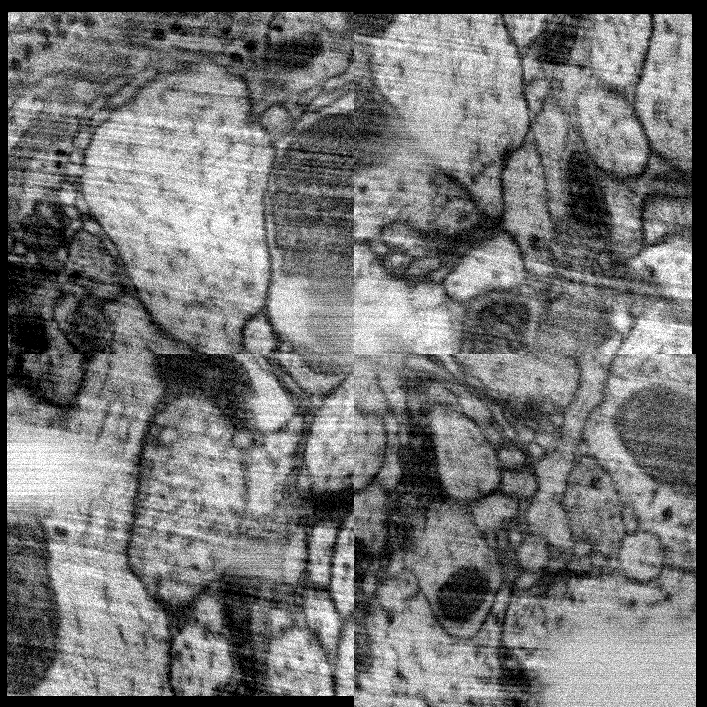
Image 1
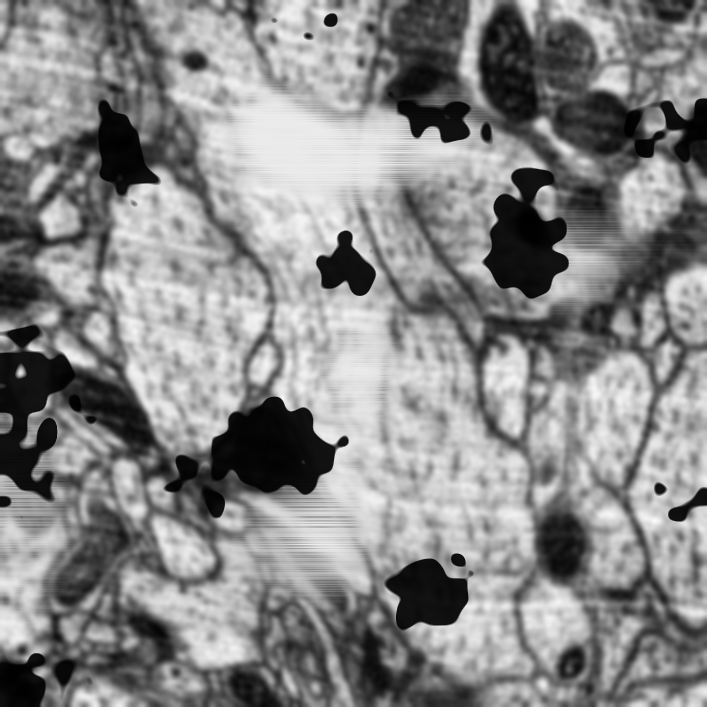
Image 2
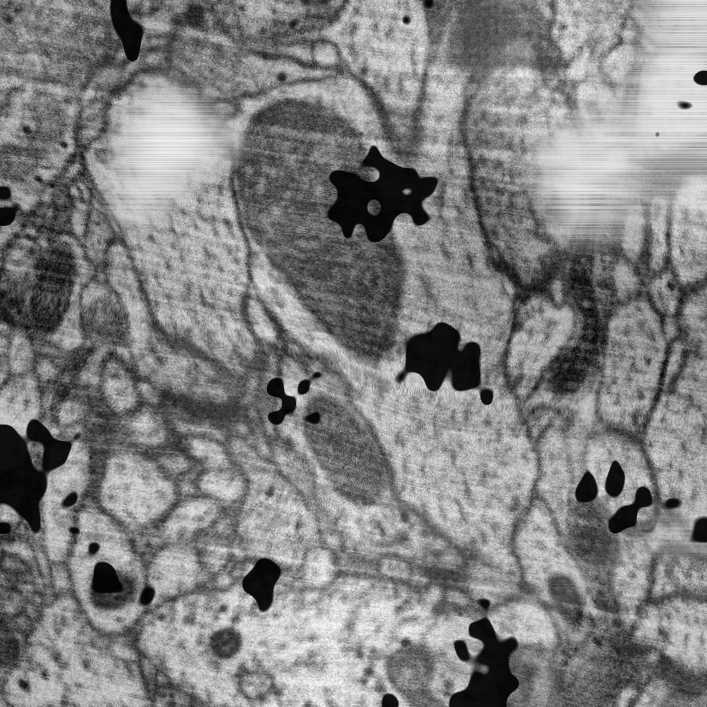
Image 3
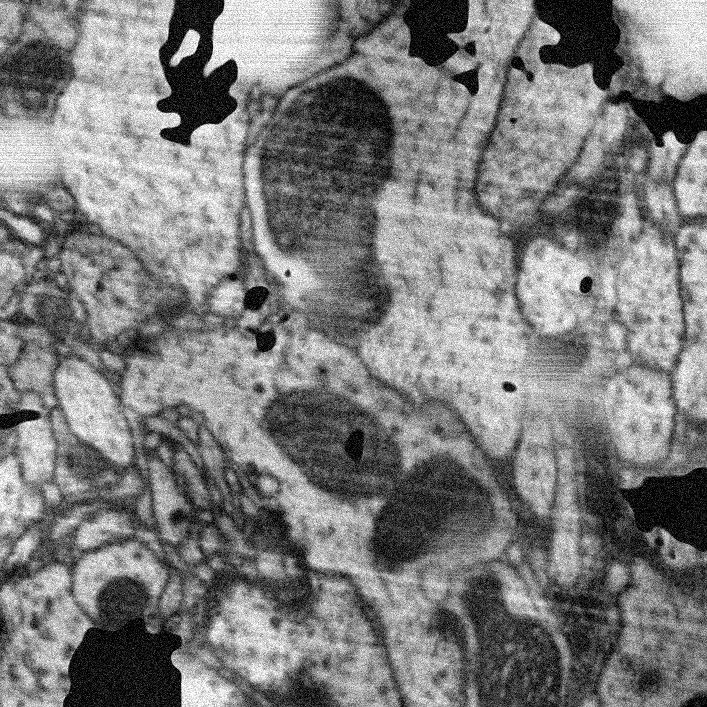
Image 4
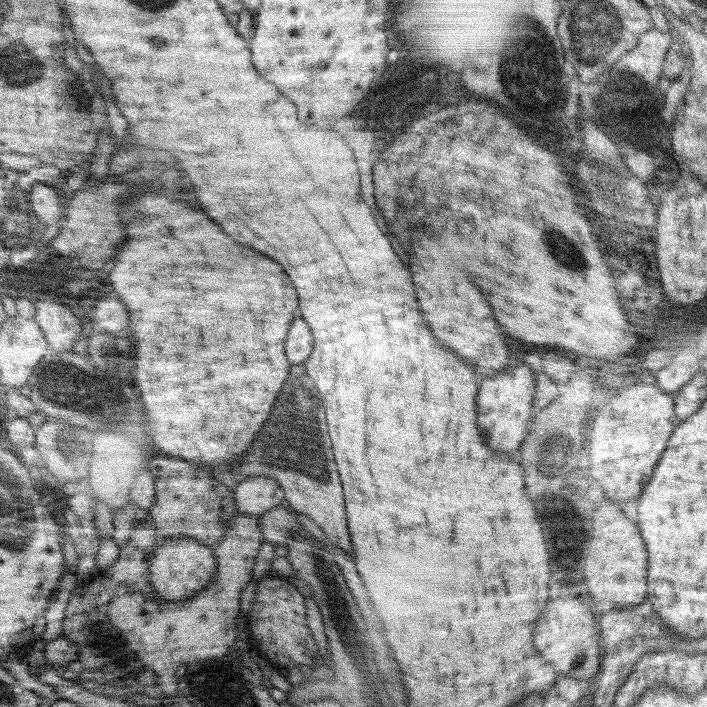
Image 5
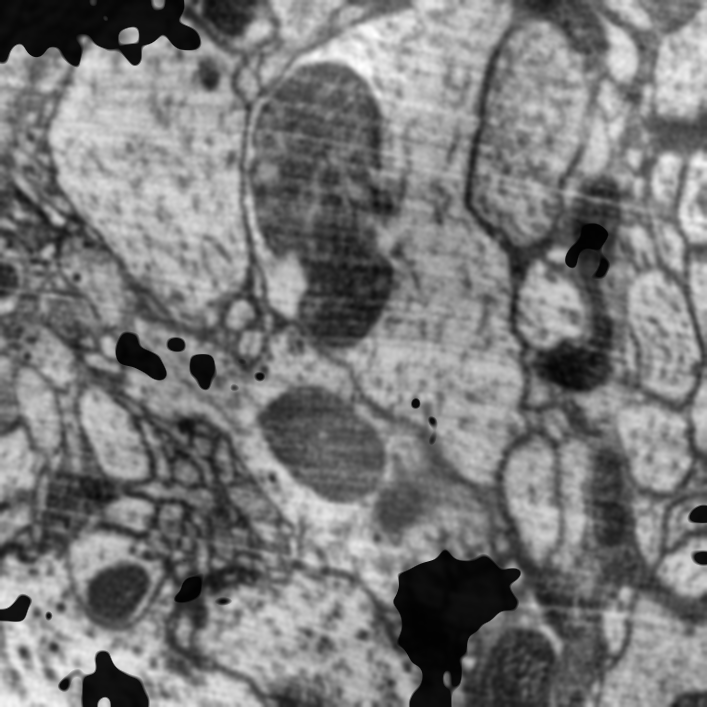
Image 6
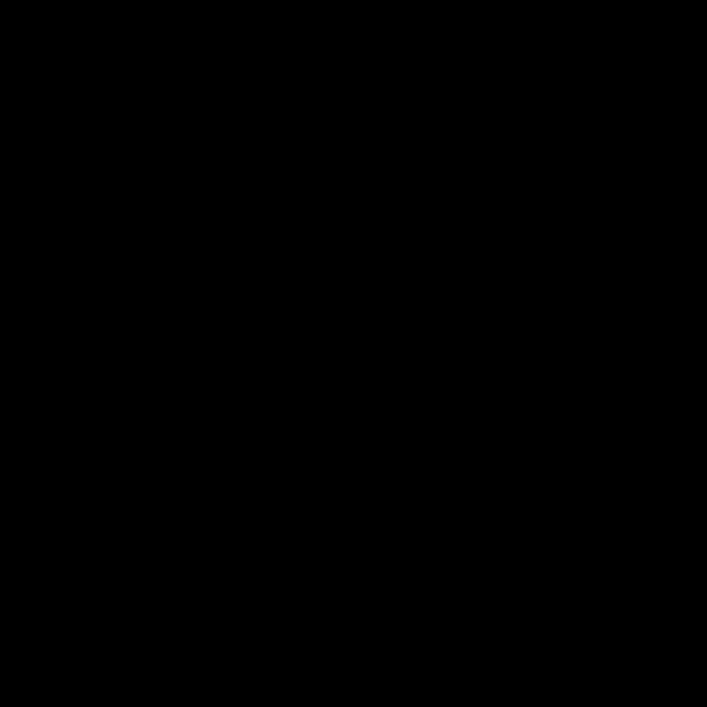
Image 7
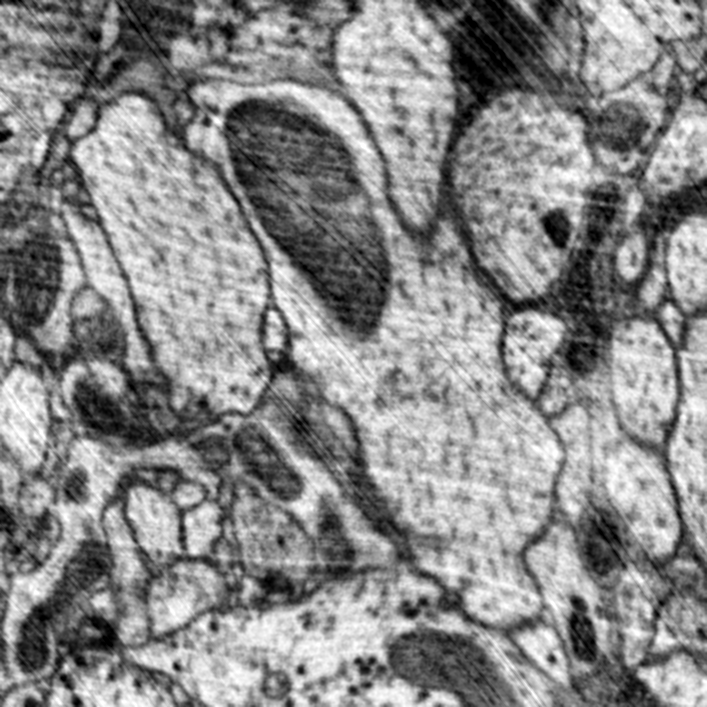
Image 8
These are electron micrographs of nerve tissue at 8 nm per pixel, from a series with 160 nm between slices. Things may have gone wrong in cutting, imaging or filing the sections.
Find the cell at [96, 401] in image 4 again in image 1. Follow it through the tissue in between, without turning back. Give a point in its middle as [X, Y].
[467, 467]

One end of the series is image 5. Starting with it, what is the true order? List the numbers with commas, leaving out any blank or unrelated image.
5, 2, 8, 3, 1, 6, 4

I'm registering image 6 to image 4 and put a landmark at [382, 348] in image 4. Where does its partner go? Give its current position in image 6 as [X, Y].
[371, 342]

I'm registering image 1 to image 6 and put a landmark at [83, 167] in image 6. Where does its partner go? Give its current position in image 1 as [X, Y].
[105, 179]

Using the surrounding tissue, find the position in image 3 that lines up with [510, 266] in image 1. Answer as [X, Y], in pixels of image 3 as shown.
[533, 603]

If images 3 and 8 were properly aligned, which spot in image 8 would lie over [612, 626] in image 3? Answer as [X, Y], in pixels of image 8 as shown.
[619, 640]

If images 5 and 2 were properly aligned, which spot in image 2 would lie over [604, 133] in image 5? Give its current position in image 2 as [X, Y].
[575, 141]

